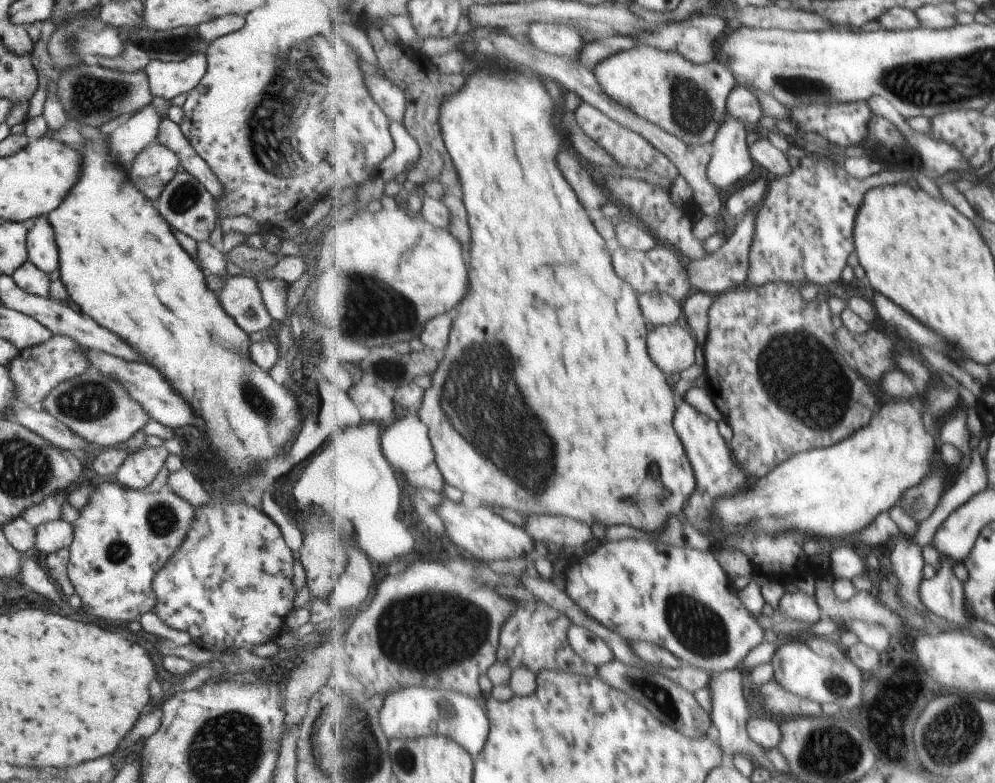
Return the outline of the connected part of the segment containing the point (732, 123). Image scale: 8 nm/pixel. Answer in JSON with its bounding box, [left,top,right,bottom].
[708,115,753,192]

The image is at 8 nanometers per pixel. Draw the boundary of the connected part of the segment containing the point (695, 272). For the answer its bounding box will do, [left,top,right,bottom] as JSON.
[687,210,758,295]

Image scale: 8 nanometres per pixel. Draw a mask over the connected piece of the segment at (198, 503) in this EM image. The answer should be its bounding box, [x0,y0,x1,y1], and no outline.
[166,467,211,517]

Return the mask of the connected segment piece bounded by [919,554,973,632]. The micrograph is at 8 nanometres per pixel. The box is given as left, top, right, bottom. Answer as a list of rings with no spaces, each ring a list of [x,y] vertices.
[[[940,555],[940,568],[936,575],[931,579],[924,579],[920,586],[920,599],[926,608],[937,616],[941,616],[949,622],[954,622],[960,629],[967,628],[973,632],[972,627],[969,625],[970,614],[964,605],[966,602],[966,592],[963,582],[955,576],[955,564],[959,563],[949,555]]]

